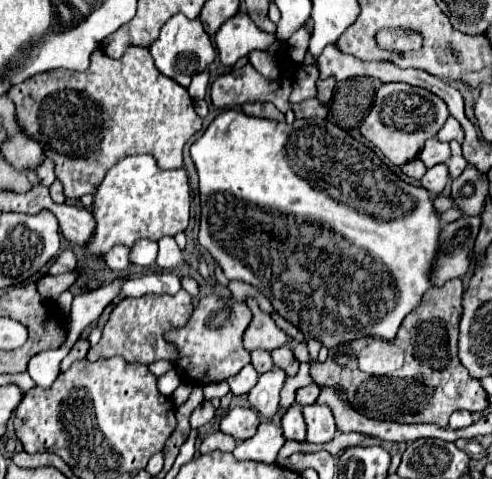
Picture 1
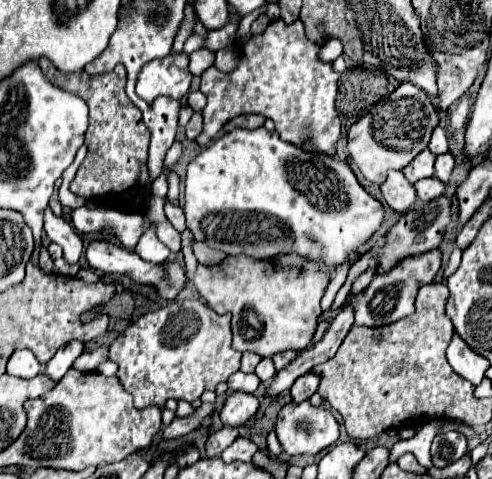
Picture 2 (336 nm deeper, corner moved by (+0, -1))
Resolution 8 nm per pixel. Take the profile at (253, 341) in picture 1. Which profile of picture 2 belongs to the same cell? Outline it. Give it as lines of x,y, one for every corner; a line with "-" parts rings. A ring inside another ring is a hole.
296,252
274,258
250,258
246,254
226,256
216,266
198,264
192,284
218,314
232,314
232,346
240,352
274,356
284,350
304,350
312,344
320,310
320,298
334,270
324,262
312,262

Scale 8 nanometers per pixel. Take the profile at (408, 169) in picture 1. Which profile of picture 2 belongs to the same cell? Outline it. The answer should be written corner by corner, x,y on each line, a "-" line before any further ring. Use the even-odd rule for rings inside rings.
390,170
380,190
382,190
386,204
396,212
406,212
416,202
416,190
410,182
406,182
400,170

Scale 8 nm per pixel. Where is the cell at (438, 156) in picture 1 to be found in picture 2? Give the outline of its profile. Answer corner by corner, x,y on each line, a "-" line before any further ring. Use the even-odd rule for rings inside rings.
430,150
420,152
420,154
402,170
404,176
406,176
406,180
414,184
414,182
418,182
418,180
422,180
422,178
434,176
434,160
436,160
436,156
434,156

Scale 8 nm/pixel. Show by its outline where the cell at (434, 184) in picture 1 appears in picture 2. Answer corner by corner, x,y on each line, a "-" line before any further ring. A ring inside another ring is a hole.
424,178
424,180
418,180
414,184
416,188
416,196
422,200
422,202
430,202
438,196
442,196
444,192
444,184
438,182
438,178

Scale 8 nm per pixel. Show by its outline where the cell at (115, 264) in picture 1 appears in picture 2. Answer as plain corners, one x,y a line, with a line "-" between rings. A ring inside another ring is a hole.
94,240
88,248
86,248
86,258
88,264
94,270
100,272
114,272
114,274
122,274
122,276
130,276
132,282
136,284
148,284
154,286
158,292
160,300
176,300
180,296
180,292
186,286
186,272
182,268
182,264
178,262
168,262
168,264
152,264
152,262
144,262
136,252
130,252
114,242
102,242
102,240

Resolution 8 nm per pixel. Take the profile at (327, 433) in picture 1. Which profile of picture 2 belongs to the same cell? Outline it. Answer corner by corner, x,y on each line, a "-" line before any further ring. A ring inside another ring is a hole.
308,400
304,402
288,402
276,420
276,438
282,446
282,450
290,456
296,454
318,454
320,450
332,446
340,436
340,426
336,422
336,418
332,416
332,412
324,410
324,408
316,408
312,406

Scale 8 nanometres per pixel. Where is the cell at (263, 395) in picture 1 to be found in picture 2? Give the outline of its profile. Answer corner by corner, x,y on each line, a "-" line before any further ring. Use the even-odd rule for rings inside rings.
262,358
260,360
260,364
256,366
256,376
262,380
262,382
266,382
266,380
272,380
274,378
274,374
276,374
276,370
274,370
274,364
272,364
272,358

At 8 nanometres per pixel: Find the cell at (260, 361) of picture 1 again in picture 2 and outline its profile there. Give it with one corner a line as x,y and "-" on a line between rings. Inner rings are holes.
244,352
244,354
242,354
242,366
240,366
240,370
242,370
242,372
254,372
254,368
256,368
258,362
260,362
260,356
258,356
258,354
254,354
254,352

